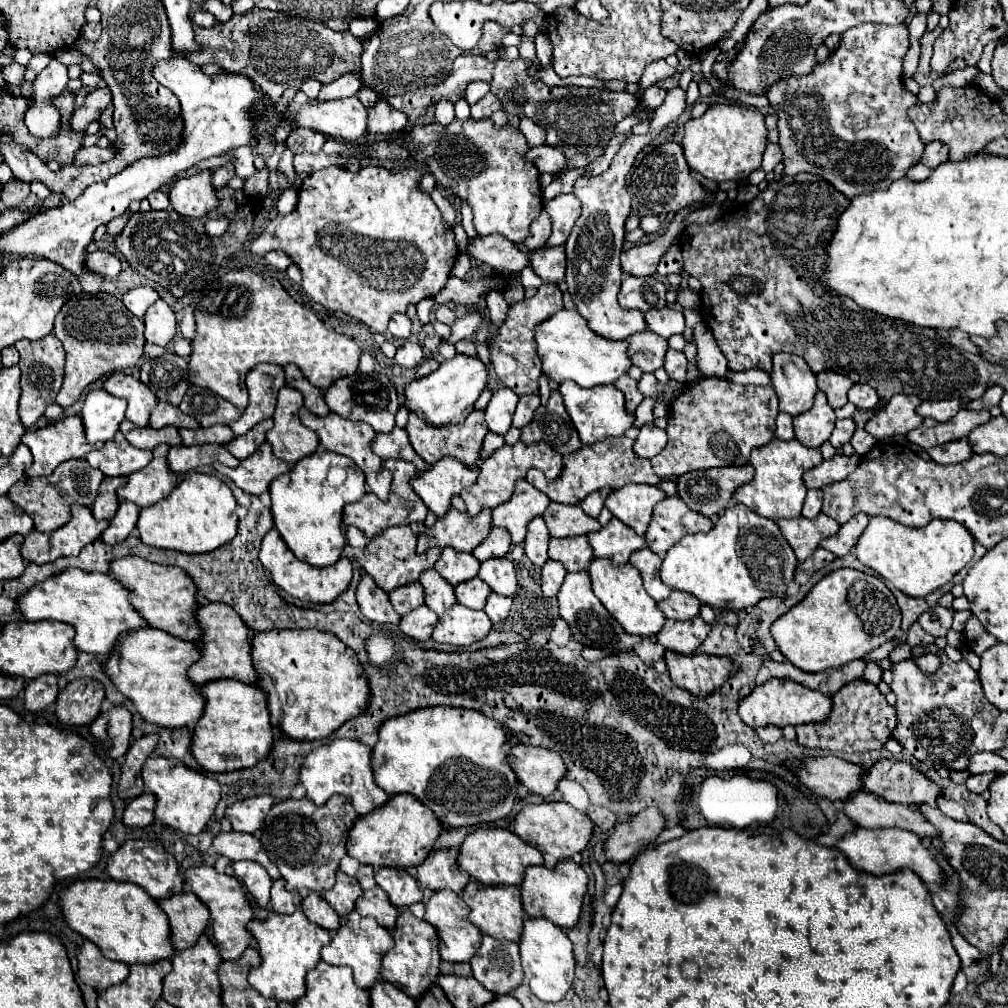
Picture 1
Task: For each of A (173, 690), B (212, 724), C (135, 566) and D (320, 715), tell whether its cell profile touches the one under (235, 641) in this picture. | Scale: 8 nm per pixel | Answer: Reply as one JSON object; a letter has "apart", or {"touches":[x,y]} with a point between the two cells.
{"A":{"touches":[191,664]},"B":{"touches":[227,678]},"C":{"touches":[197,623]},"D":{"touches":[251,659]}}

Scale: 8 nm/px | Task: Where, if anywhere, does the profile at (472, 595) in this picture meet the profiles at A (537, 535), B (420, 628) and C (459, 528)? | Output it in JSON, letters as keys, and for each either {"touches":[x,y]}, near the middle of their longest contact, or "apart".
{"A":"apart","B":"apart","C":"apart"}

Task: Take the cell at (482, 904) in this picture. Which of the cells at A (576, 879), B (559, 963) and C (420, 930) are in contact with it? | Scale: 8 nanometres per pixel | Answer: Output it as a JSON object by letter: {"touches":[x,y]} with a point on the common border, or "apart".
{"A":{"touches":[523,909]},"B":{"touches":[522,929]},"C":"apart"}

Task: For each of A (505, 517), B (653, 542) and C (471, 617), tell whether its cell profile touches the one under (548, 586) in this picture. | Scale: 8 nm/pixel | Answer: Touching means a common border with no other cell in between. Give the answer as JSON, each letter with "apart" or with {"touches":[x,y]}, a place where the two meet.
{"A":"apart","B":"apart","C":"apart"}

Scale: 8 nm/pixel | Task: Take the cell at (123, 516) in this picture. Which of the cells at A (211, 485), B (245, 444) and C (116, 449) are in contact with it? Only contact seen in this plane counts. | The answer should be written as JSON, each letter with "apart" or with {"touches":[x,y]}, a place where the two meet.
{"A":{"touches":[137,520]},"B":"apart","C":"apart"}

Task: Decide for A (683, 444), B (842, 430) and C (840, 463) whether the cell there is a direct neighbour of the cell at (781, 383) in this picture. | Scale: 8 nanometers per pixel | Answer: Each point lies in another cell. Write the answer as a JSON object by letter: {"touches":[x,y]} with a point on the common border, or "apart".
{"A":{"touches":[777,397]},"B":"apart","C":"apart"}

